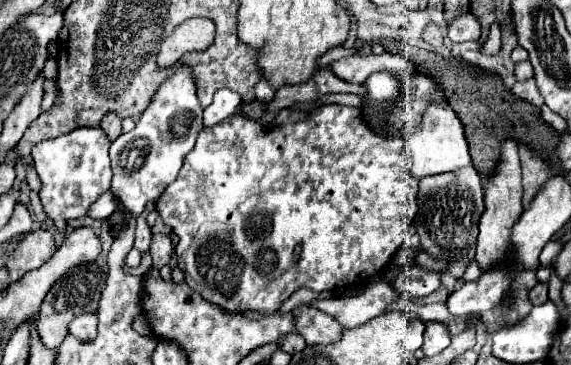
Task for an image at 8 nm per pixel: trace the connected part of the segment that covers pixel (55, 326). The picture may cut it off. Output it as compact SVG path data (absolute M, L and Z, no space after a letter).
M97 263L75 267L75 269L67 271L63 277L59 277L59 281L49 289L49 293L41 305L39 317L37 317L37 331L39 331L45 347L57 349L59 343L63 341L63 337L67 335L67 325L79 313L97 311L97 303L99 303L99 297L103 291L103 281L105 281L105 273L97 267Z

